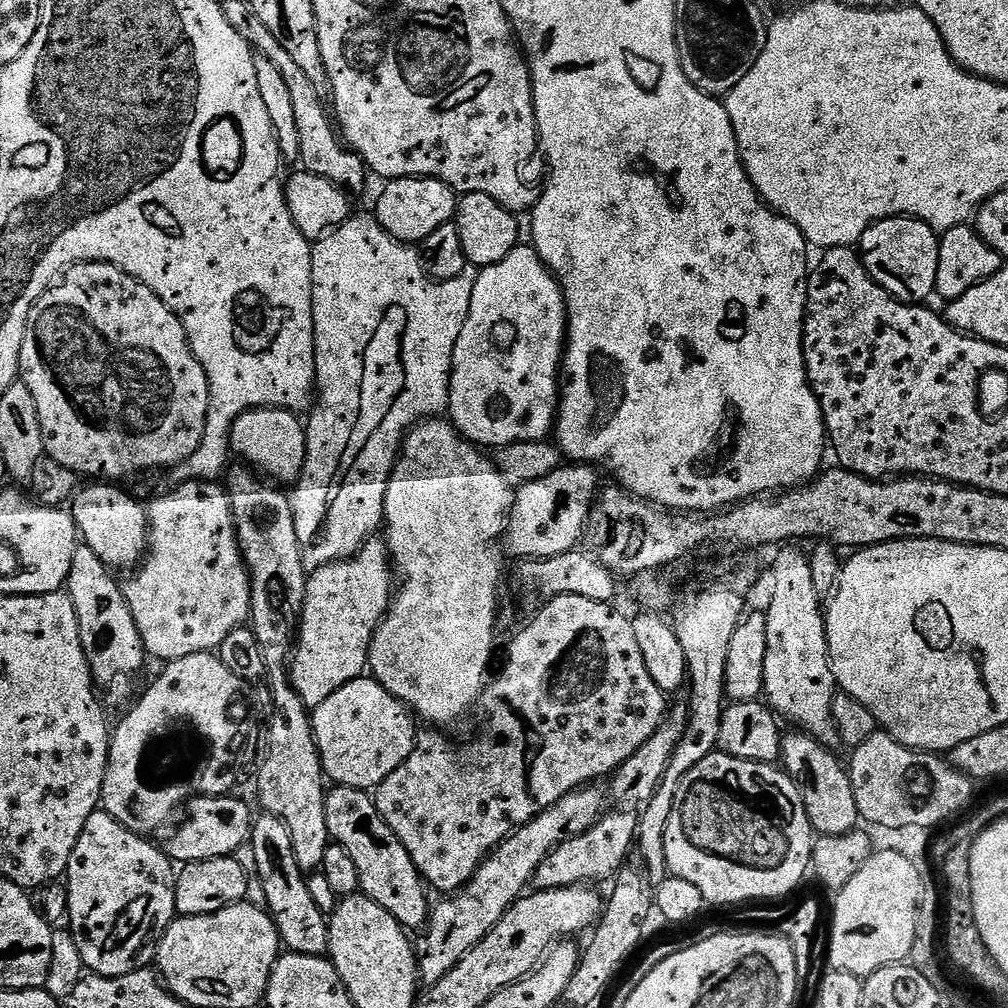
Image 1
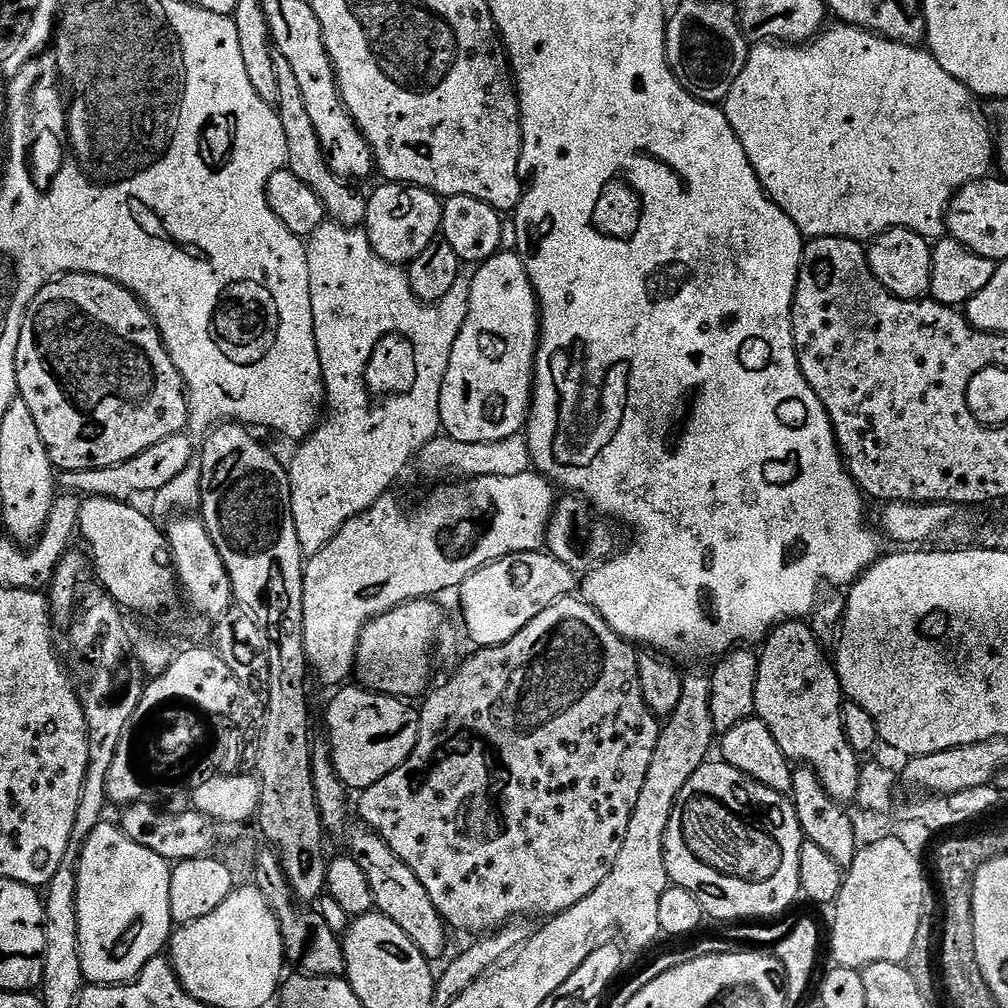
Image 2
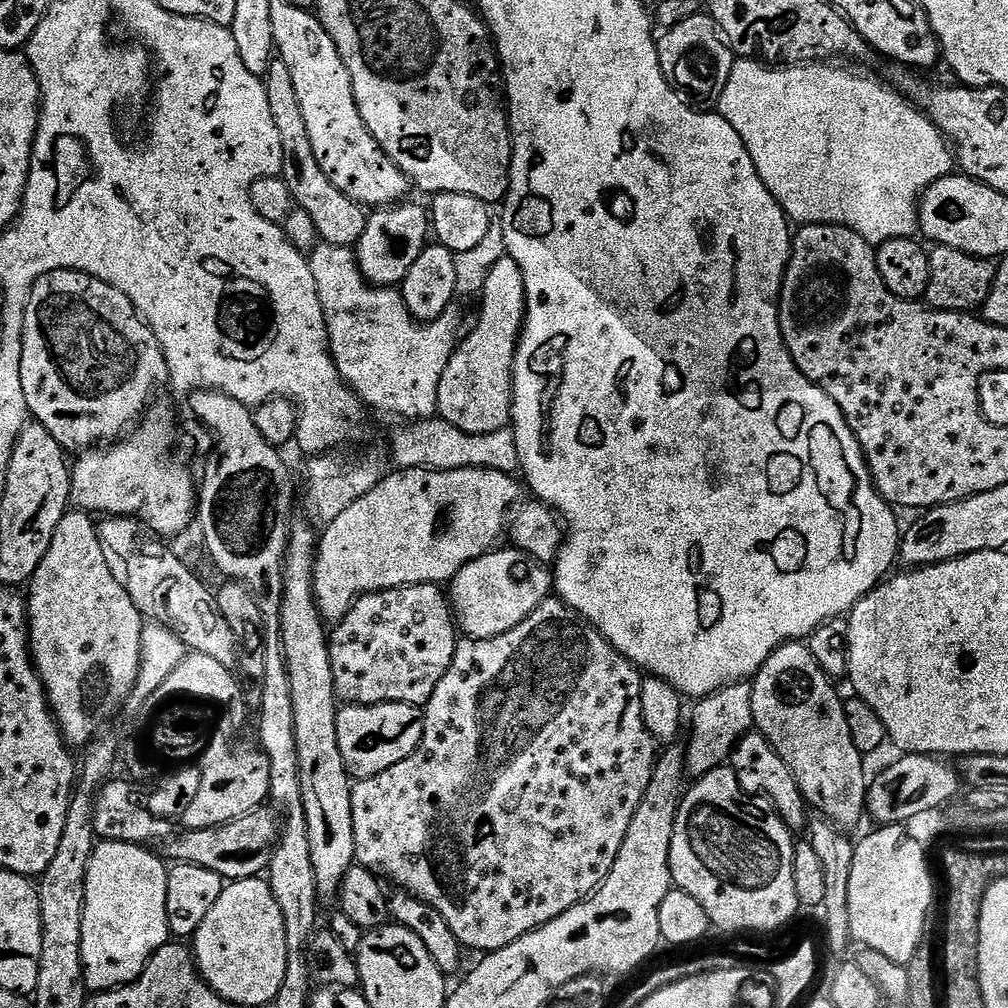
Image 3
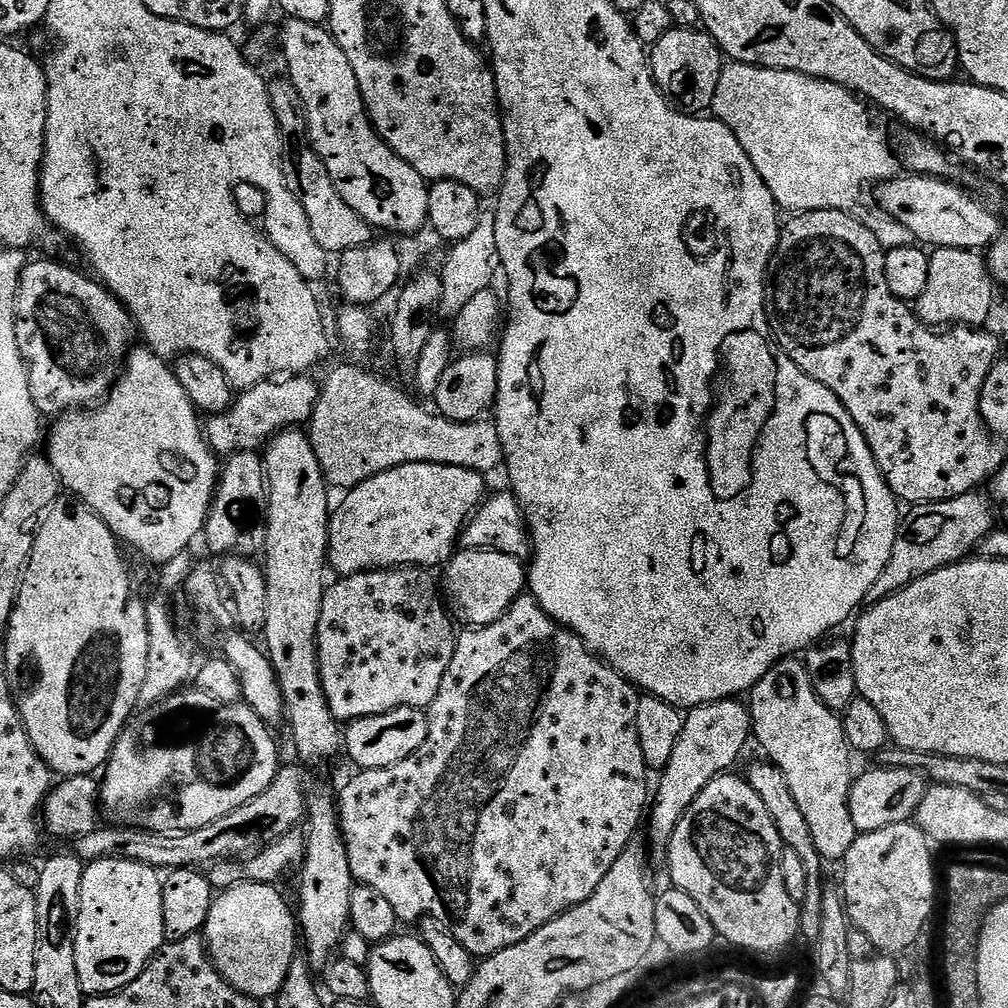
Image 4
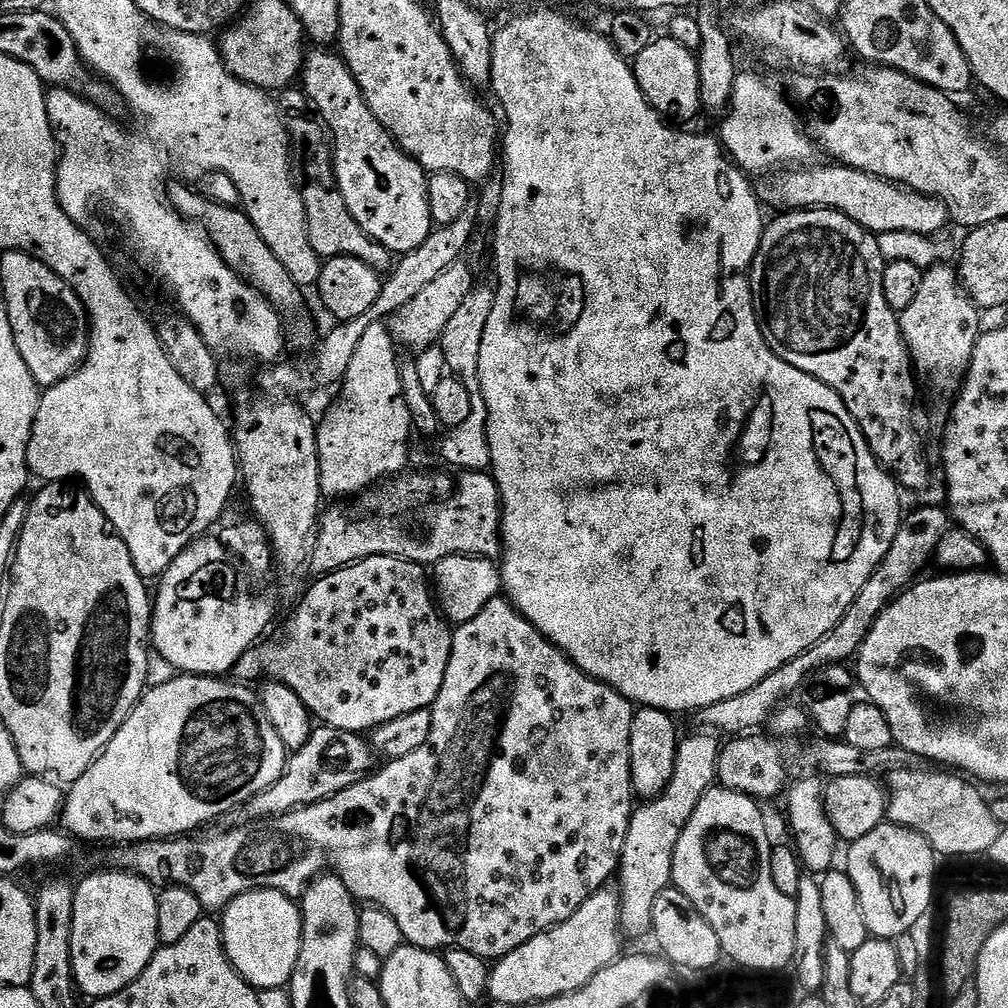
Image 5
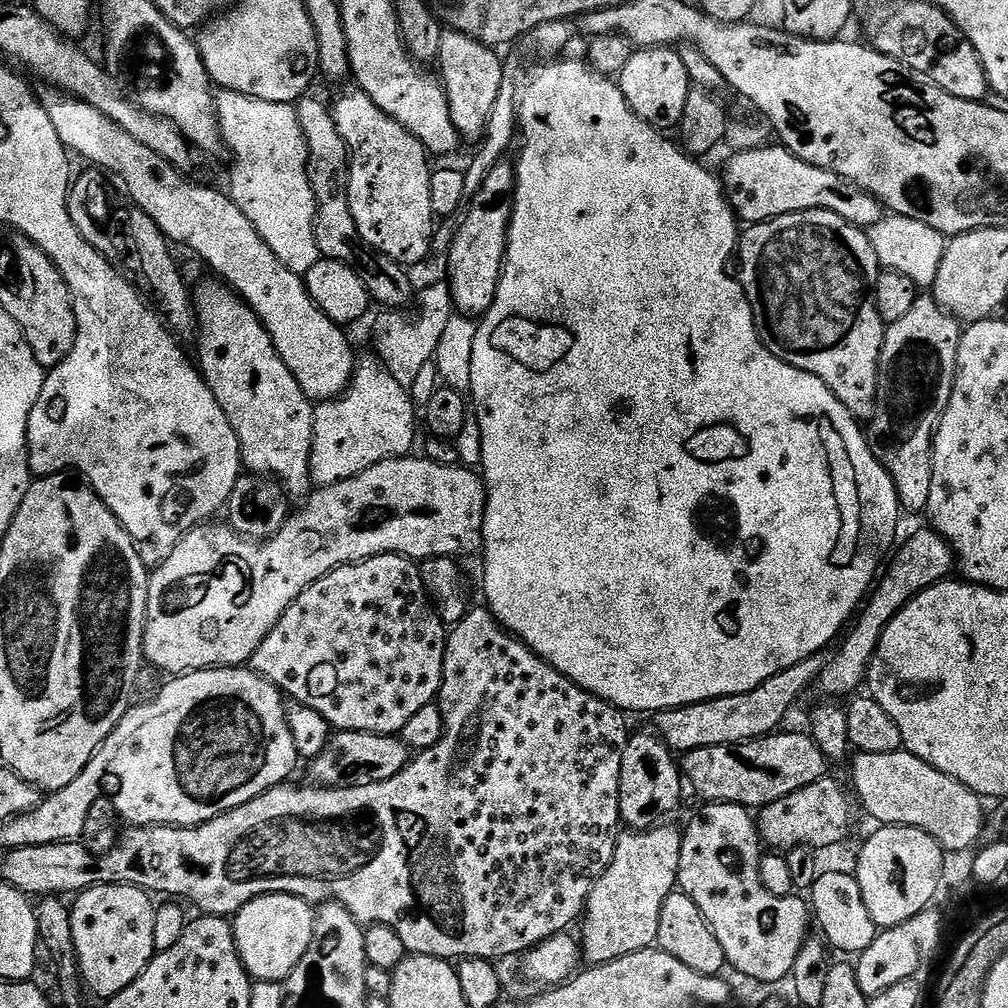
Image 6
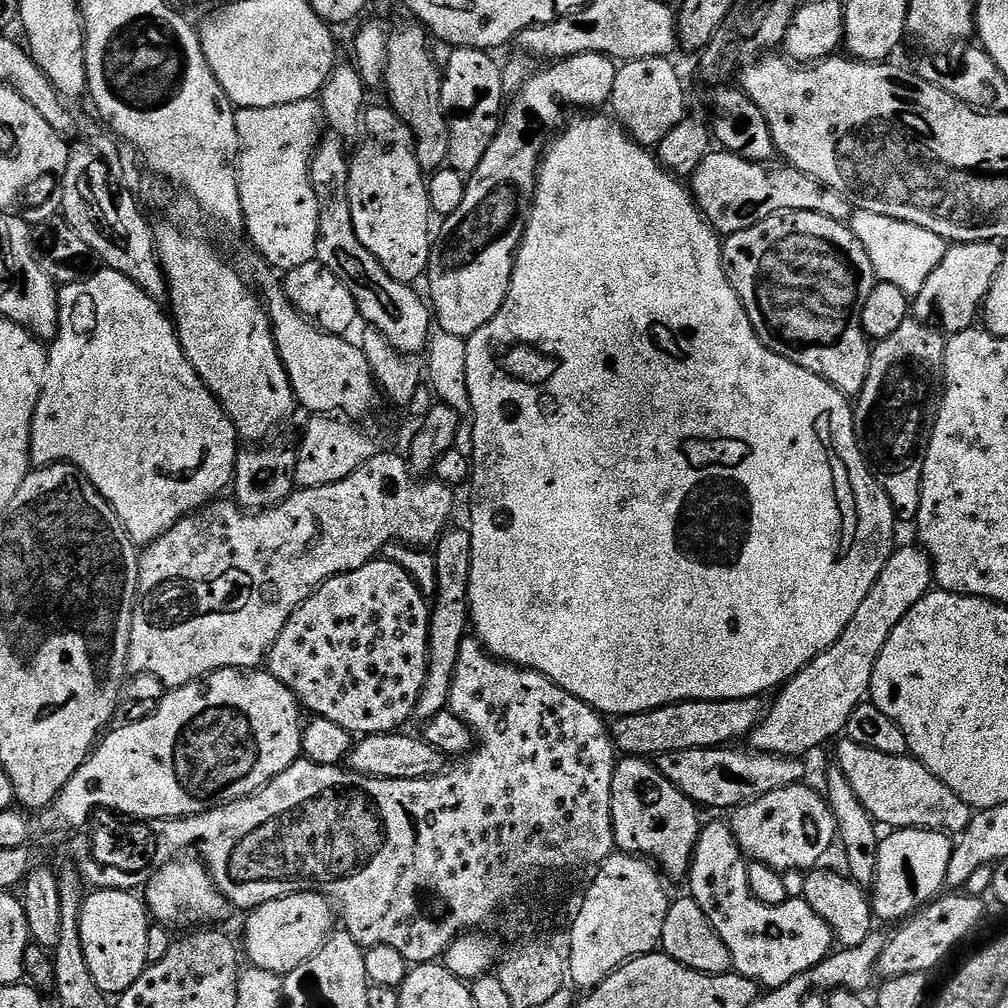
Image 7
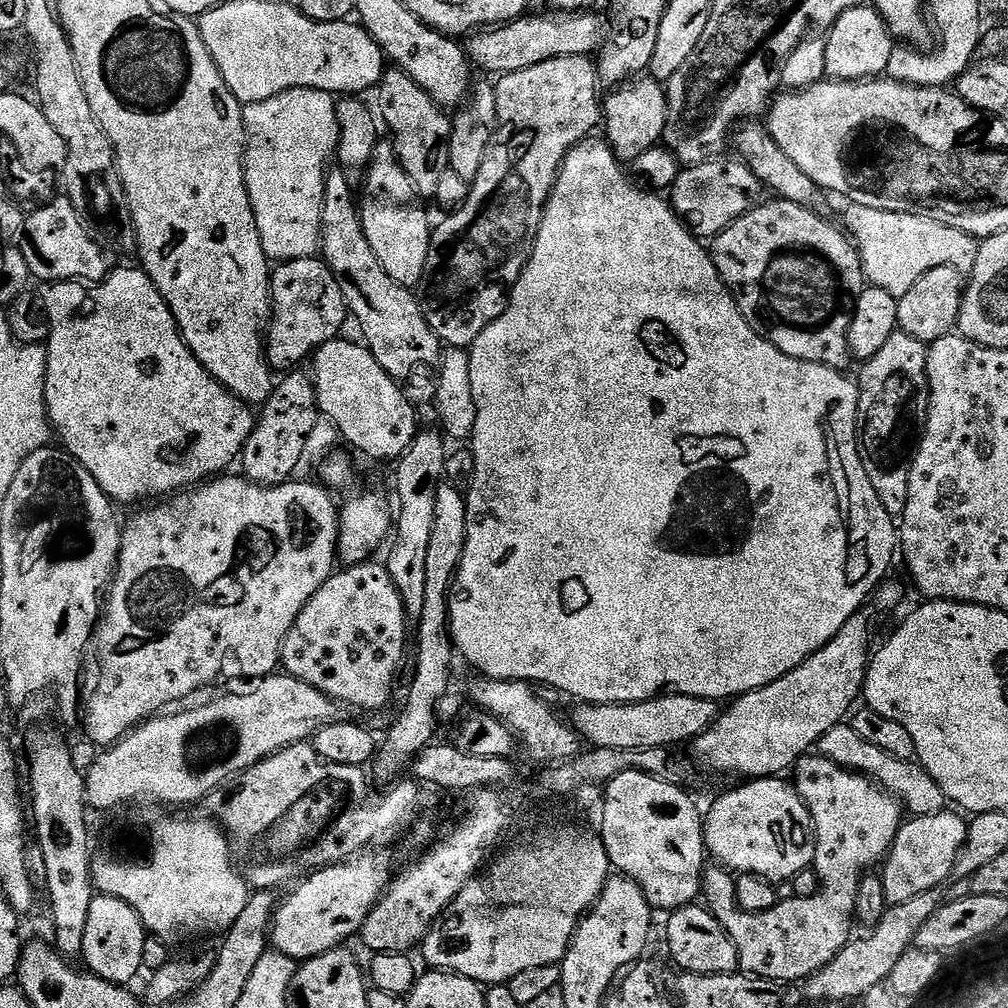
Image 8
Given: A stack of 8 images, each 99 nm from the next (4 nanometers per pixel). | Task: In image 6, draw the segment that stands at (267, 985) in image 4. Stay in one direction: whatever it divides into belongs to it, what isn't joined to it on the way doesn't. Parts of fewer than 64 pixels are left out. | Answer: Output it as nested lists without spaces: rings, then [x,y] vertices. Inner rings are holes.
[[[270,894],[259,896],[237,912],[232,920],[236,949],[248,975],[253,981],[274,980],[283,982],[302,962],[302,954],[314,938],[316,914],[313,905],[300,896]]]

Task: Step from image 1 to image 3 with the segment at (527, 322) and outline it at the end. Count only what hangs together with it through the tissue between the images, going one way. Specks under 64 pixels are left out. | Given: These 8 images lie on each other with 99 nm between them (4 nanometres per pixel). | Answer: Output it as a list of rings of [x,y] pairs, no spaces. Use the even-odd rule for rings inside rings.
[[[505,254],[494,263],[486,277],[484,288],[479,292],[478,301],[480,317],[477,318],[472,333],[469,336],[467,333],[456,345],[456,352],[450,358],[442,374],[442,382],[438,386],[436,406],[439,419],[458,426],[458,430],[470,434],[490,434],[494,430],[509,427],[512,422],[512,356],[516,353],[516,344],[520,340],[526,310],[524,279],[518,262],[514,262]]]

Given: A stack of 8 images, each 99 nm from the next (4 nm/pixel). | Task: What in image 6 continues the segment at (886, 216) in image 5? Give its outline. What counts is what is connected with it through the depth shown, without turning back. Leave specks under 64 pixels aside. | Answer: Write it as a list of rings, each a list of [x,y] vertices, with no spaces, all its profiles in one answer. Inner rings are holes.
[[[761,146],[758,148],[747,148],[745,152],[733,151],[732,157],[728,160],[728,165],[722,171],[722,183],[728,197],[728,203],[732,206],[732,211],[745,225],[760,224],[763,220],[773,220],[786,214],[795,212],[809,212],[817,208],[838,214],[846,222],[850,222],[855,228],[869,229],[876,223],[884,219],[886,209],[879,200],[874,199],[866,190],[859,188],[857,184],[852,184],[846,178],[834,174],[828,168],[819,168],[810,162],[806,162],[783,146],[768,148]]]

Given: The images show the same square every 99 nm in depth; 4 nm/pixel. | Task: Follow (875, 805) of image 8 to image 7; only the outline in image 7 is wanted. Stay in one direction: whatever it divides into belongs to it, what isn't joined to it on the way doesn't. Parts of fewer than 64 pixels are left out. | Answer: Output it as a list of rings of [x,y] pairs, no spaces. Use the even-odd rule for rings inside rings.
[[[702,834],[696,843],[696,849],[692,851],[692,864],[688,868],[686,883],[690,891],[690,899],[698,902],[698,906],[702,906],[702,914],[706,914],[706,918],[710,918],[710,922],[714,926],[714,930],[718,930],[718,934],[722,938],[722,942],[726,942],[726,950],[730,950],[732,955],[732,967],[739,975],[755,980],[757,985],[763,986],[765,989],[777,988],[786,982],[790,982],[790,978],[794,978],[798,974],[808,972],[814,966],[818,966],[818,962],[822,962],[833,951],[832,945],[832,928],[833,925],[827,920],[823,920],[821,916],[801,899],[788,899],[782,906],[766,906],[762,902],[758,902],[758,898],[754,898],[754,894],[750,890],[750,882],[748,881],[749,861],[743,852],[740,851],[740,845],[735,842],[729,844],[708,844],[708,836]]]

